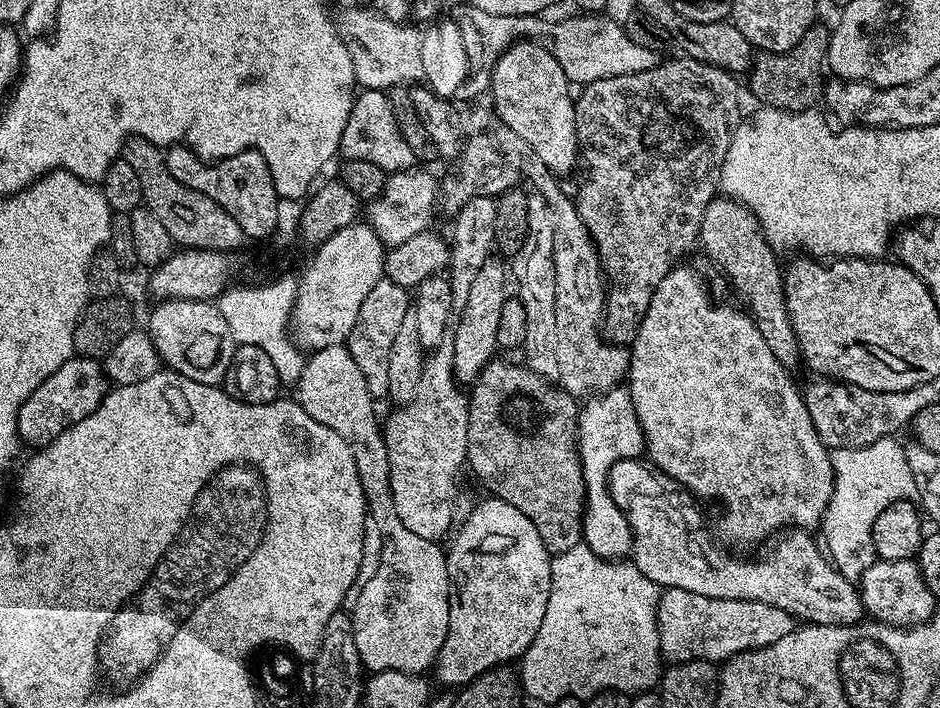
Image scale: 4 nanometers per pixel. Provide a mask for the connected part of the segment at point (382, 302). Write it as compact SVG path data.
M385 278L377 282L370 294L366 294L366 302L362 302L362 310L358 310L354 330L349 334L346 345L355 362L358 362L358 367L366 378L369 393L374 398L387 397L390 382L390 342L394 342L398 335L398 326L402 326L402 318L406 318L409 310L409 289Z

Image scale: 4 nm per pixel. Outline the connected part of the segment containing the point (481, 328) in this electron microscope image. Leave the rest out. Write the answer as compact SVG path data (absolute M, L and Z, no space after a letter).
M489 258L470 285L470 294L466 294L466 306L459 309L450 336L454 350L454 374L461 385L468 386L475 382L482 369L497 355L498 321L502 314L502 302L509 298L510 284L506 279L505 265L503 268L496 258Z

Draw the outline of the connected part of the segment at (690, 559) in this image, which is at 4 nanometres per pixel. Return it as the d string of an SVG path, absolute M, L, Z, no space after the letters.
M640 458L614 462L614 466L608 474L608 493L610 494L610 498L614 502L614 506L616 506L618 510L622 510L622 514L632 531L632 550L630 553L631 563L636 564L638 570L642 570L642 574L646 574L646 578L650 578L650 582L660 585L661 589L677 588L678 590L690 590L690 594L702 594L706 598L726 598L727 600L753 600L754 602L766 602L770 606L776 606L778 610L786 610L797 621L807 622L808 624L821 624L822 626L842 626L843 624L846 624L849 626L856 626L859 625L858 622L860 619L865 619L866 613L864 611L864 603L860 601L859 587L857 587L853 581L847 580L837 568L833 567L831 561L826 559L821 545L817 543L817 541L817 545L812 541L811 536L813 535L809 531L801 528L792 528L791 530L781 531L779 535L767 545L767 548L769 548L768 553L766 553L765 556L760 556L757 560L739 560L738 557L731 556L728 552L723 552L723 550L720 549L702 529L695 528L695 526L691 524L691 522L688 521L687 514L676 505L675 494L667 492L667 490L663 488L663 484L666 484L665 477L661 475L655 467L649 466Z

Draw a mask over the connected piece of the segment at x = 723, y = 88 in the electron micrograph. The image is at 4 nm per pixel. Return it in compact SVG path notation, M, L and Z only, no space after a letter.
M683 54L677 55L677 60L661 59L650 70L642 70L638 74L622 74L614 78L602 78L598 82L590 82L579 89L575 97L576 105L576 142L578 156L582 161L582 168L588 171L584 180L584 196L576 196L574 203L582 222L586 226L592 241L596 244L596 253L600 255L600 263L606 273L606 303L602 317L602 332L613 344L621 346L631 345L642 318L646 318L646 310L650 310L650 298L654 298L654 290L658 290L658 282L666 278L666 274L677 267L680 255L687 248L696 248L700 239L702 218L706 214L706 206L717 199L720 187L720 171L726 158L726 150L730 150L732 131L742 119L740 113L740 88L736 85L737 77L731 72L722 70L718 66L710 66L706 62L698 62L694 58Z

